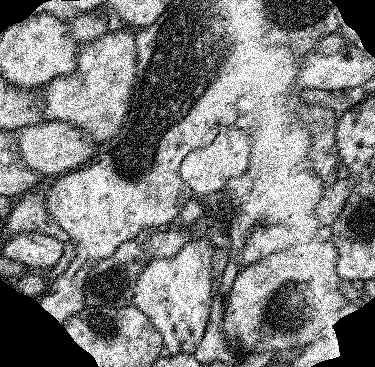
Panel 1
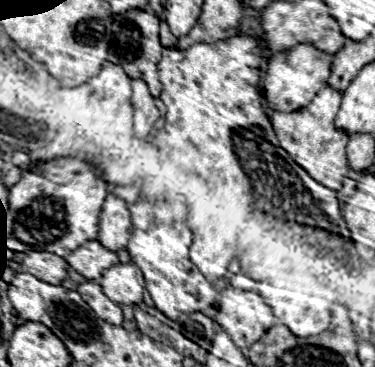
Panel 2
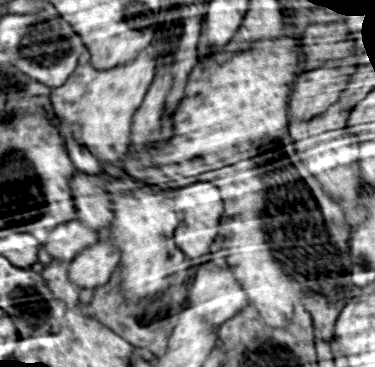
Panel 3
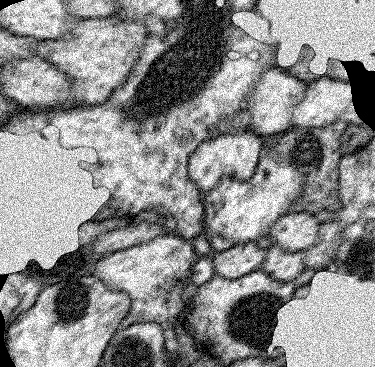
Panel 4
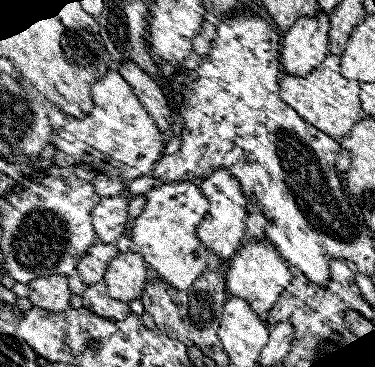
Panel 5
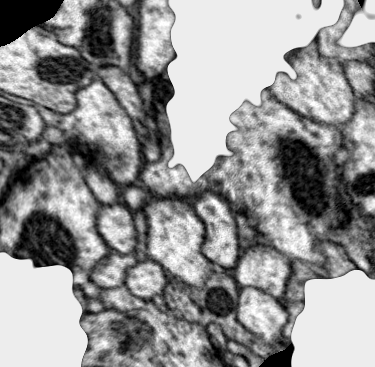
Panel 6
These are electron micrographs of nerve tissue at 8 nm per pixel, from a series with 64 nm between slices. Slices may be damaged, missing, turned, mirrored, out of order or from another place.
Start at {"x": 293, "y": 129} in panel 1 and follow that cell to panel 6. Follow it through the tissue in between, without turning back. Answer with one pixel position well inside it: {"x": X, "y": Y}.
{"x": 177, "y": 234}

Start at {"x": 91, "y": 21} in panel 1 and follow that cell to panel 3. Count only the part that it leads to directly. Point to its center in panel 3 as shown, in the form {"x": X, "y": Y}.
{"x": 374, "y": 164}

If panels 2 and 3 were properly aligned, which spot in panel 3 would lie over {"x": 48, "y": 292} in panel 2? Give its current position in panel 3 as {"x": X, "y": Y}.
{"x": 14, "y": 277}

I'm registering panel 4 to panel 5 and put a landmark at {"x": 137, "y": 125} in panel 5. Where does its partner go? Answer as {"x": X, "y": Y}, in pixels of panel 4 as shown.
{"x": 141, "y": 256}

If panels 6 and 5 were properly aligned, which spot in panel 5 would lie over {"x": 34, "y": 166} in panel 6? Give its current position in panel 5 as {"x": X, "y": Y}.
{"x": 34, "y": 176}

